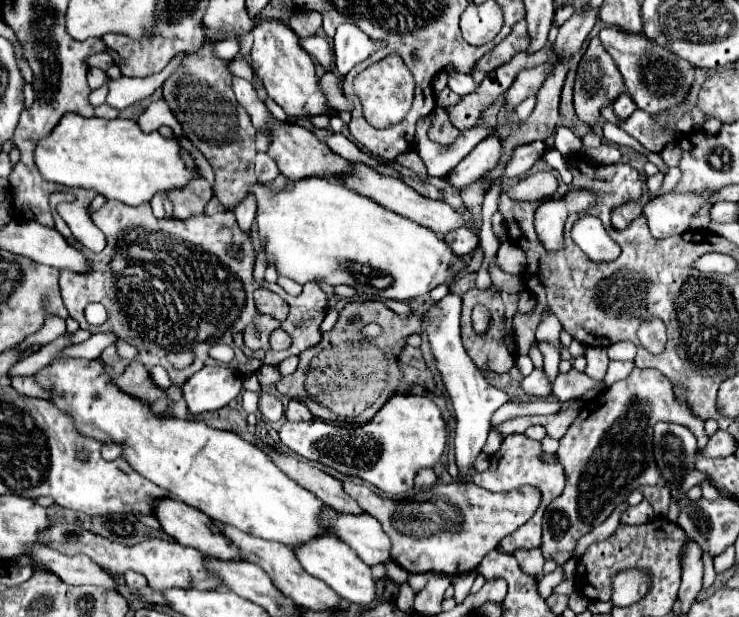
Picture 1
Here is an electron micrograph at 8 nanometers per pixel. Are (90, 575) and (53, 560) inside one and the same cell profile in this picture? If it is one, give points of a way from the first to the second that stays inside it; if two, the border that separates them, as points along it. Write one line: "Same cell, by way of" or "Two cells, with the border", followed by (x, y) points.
Same cell, by way of (84, 576)

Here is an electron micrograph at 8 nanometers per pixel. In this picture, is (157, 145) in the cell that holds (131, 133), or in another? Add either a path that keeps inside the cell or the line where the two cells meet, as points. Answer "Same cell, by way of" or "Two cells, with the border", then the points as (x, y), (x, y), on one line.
Same cell, by way of (144, 142)

